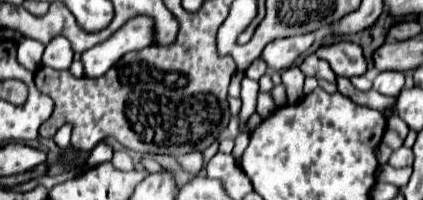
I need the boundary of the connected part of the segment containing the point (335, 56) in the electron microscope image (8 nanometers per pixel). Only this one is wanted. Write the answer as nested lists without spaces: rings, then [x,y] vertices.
[[[337,41],[333,45],[323,45],[315,53],[319,59],[325,59],[335,75],[341,77],[355,77],[363,75],[367,71],[367,61],[363,57],[363,51],[357,43],[351,41]]]

